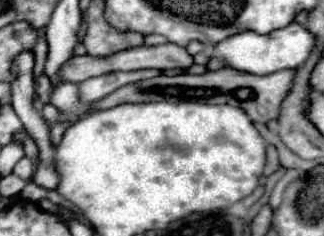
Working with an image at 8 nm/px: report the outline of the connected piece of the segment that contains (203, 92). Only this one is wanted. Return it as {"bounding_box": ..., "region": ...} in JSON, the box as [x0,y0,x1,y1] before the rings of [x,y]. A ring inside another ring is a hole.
{"bounding_box":[93,69,293,123],"region":[[[221,69],[221,71],[209,71],[203,75],[159,75],[153,79],[145,79],[133,85],[125,85],[111,95],[103,97],[101,101],[93,103],[95,109],[109,109],[119,103],[145,103],[145,101],[197,101],[197,103],[209,103],[209,105],[231,105],[247,111],[249,119],[253,123],[267,123],[279,115],[279,105],[283,97],[289,93],[293,85],[293,69],[277,71],[271,75],[249,75],[239,73],[233,69]]]}

